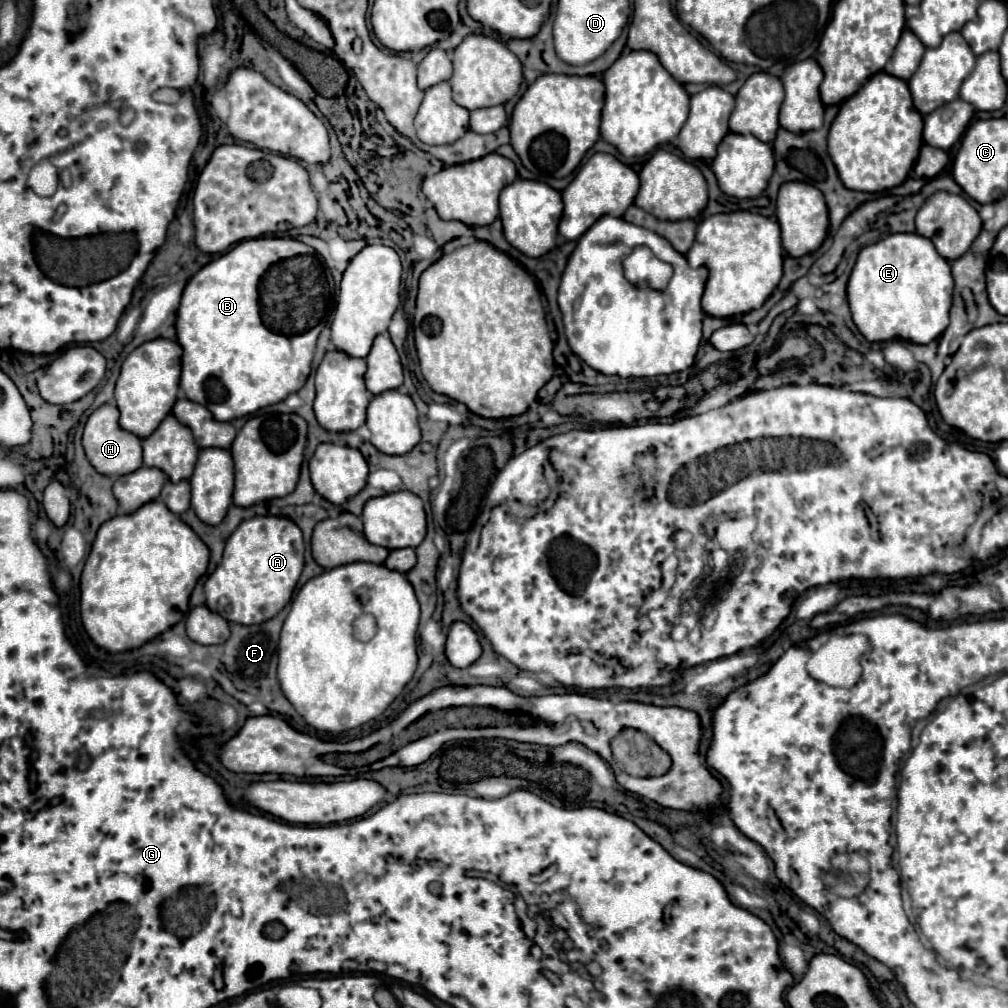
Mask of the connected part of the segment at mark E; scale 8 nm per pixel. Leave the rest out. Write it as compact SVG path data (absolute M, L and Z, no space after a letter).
M893 233L859 251L857 263L849 277L847 297L849 297L853 321L857 329L865 335L865 339L887 341L901 337L901 339L909 339L911 343L925 345L937 339L949 325L949 309L953 297L951 267L941 255L937 255L931 239L925 239L923 235L917 233Z

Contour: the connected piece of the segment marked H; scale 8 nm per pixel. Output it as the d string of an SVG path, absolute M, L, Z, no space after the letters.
M105 403L99 409L91 413L87 419L85 431L83 431L83 449L91 465L109 477L119 477L137 471L143 461L141 461L141 439L133 435L131 431L125 431L119 427L119 409L115 403Z

